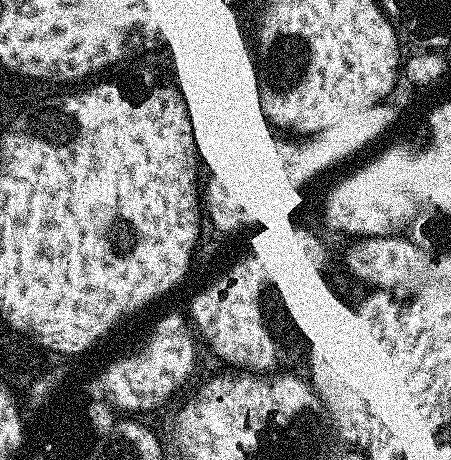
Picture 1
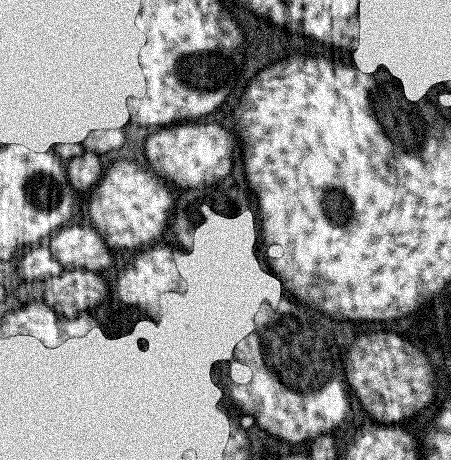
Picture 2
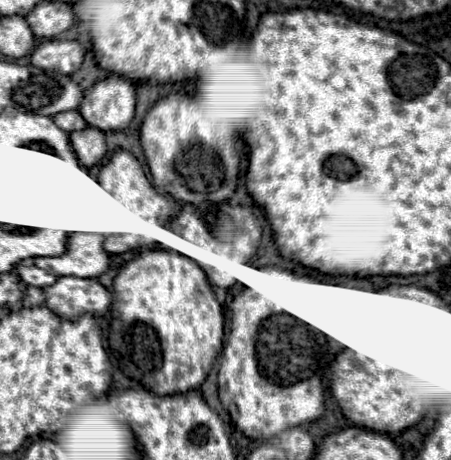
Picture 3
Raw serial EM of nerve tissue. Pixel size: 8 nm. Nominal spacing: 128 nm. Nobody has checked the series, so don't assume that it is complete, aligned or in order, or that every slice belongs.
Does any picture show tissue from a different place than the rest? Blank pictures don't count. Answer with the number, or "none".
none

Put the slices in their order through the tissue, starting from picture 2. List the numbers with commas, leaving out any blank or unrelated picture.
2, 1, 3

